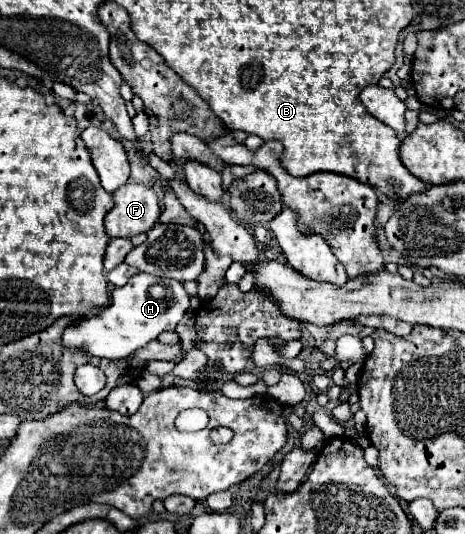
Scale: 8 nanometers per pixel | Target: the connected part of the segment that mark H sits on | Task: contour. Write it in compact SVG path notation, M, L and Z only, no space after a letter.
M136 273L124 287L116 287L110 297L110 305L98 317L82 319L64 331L64 345L88 351L94 357L126 359L162 331L174 331L190 307L190 295L180 281L150 273Z

